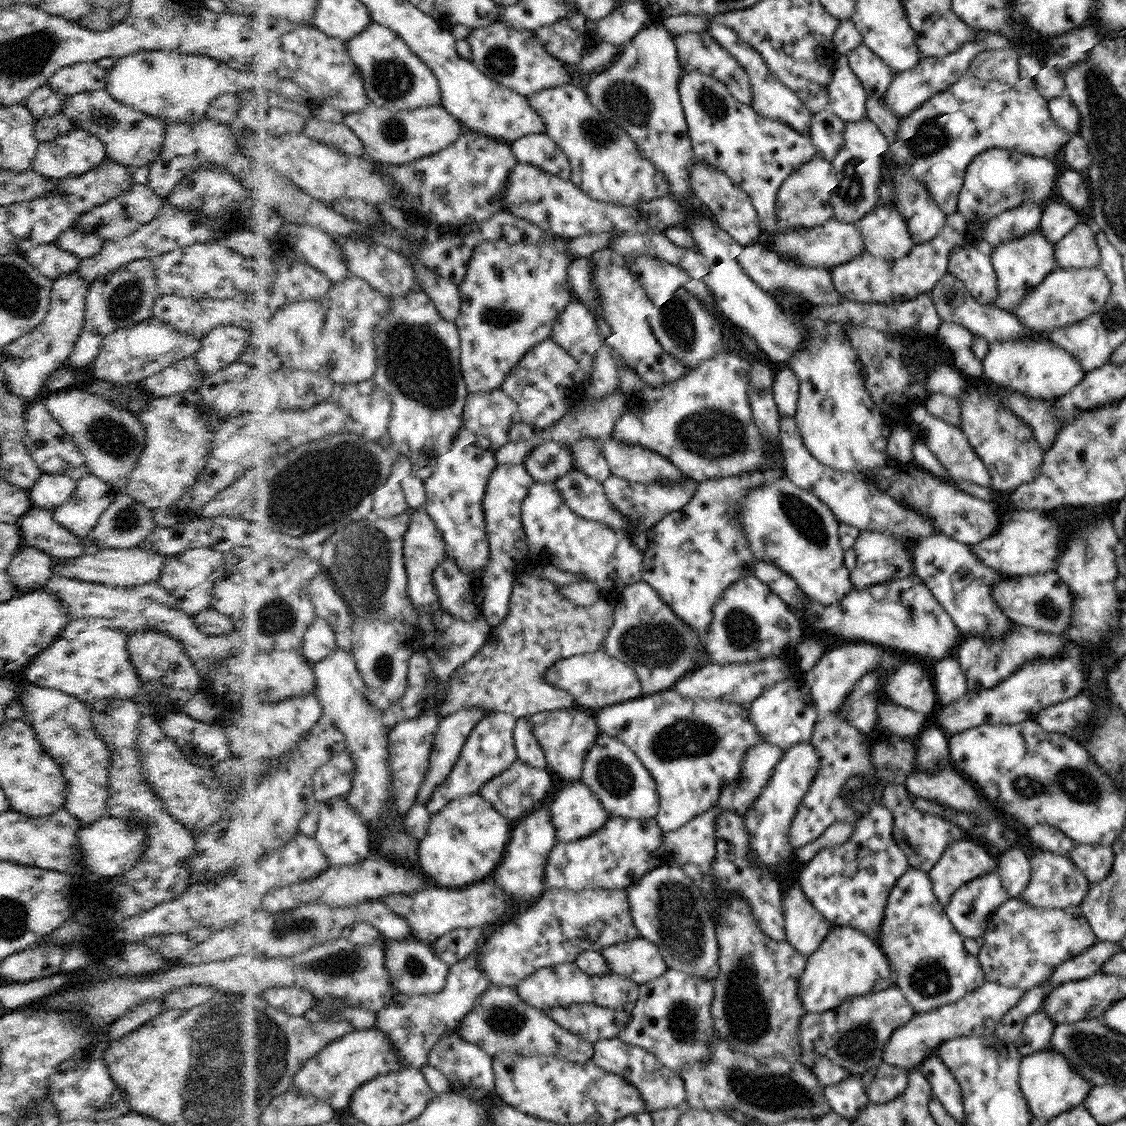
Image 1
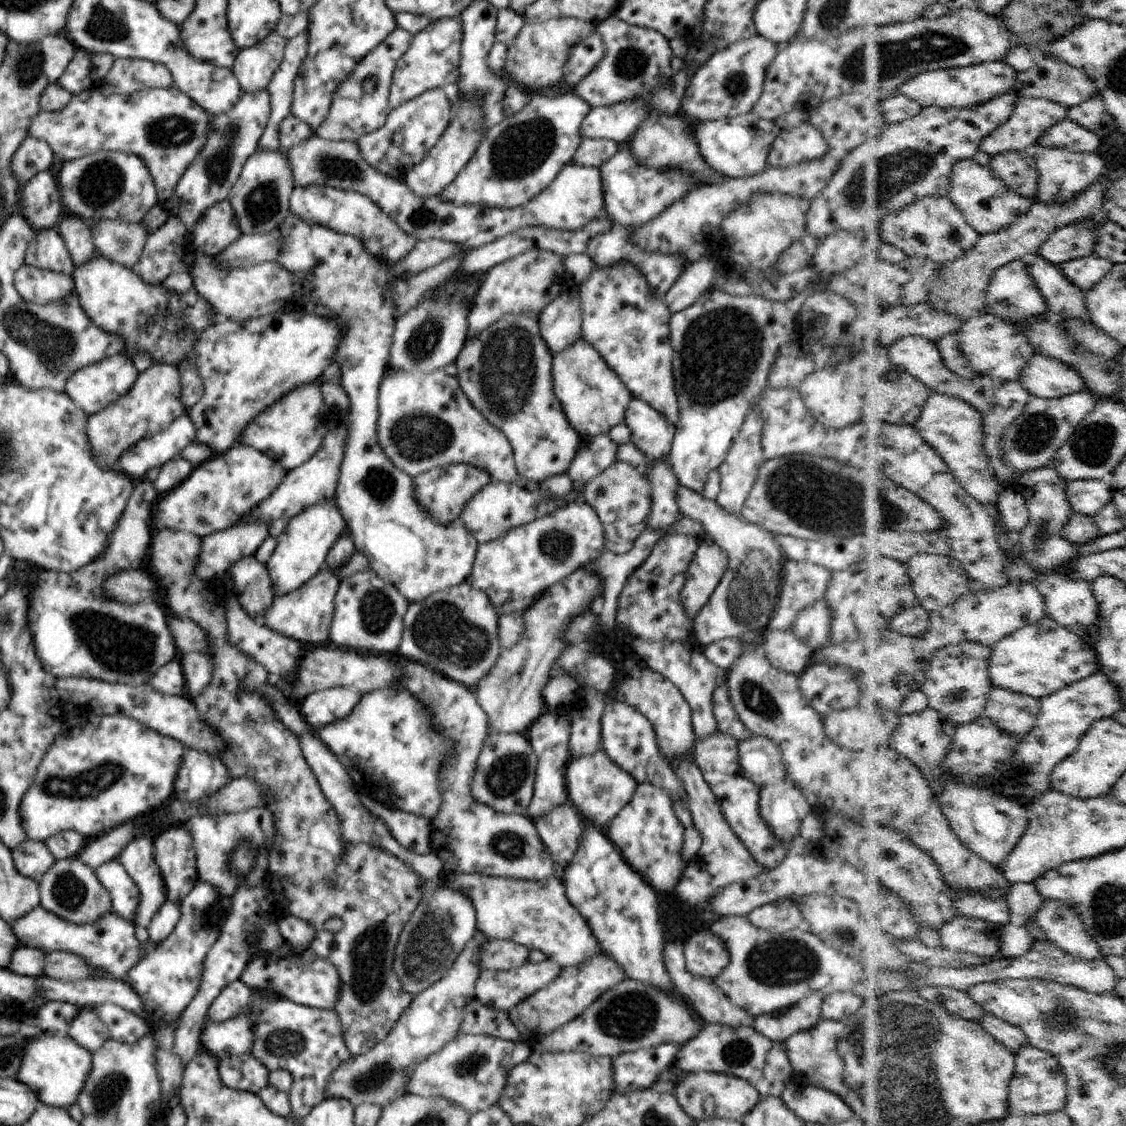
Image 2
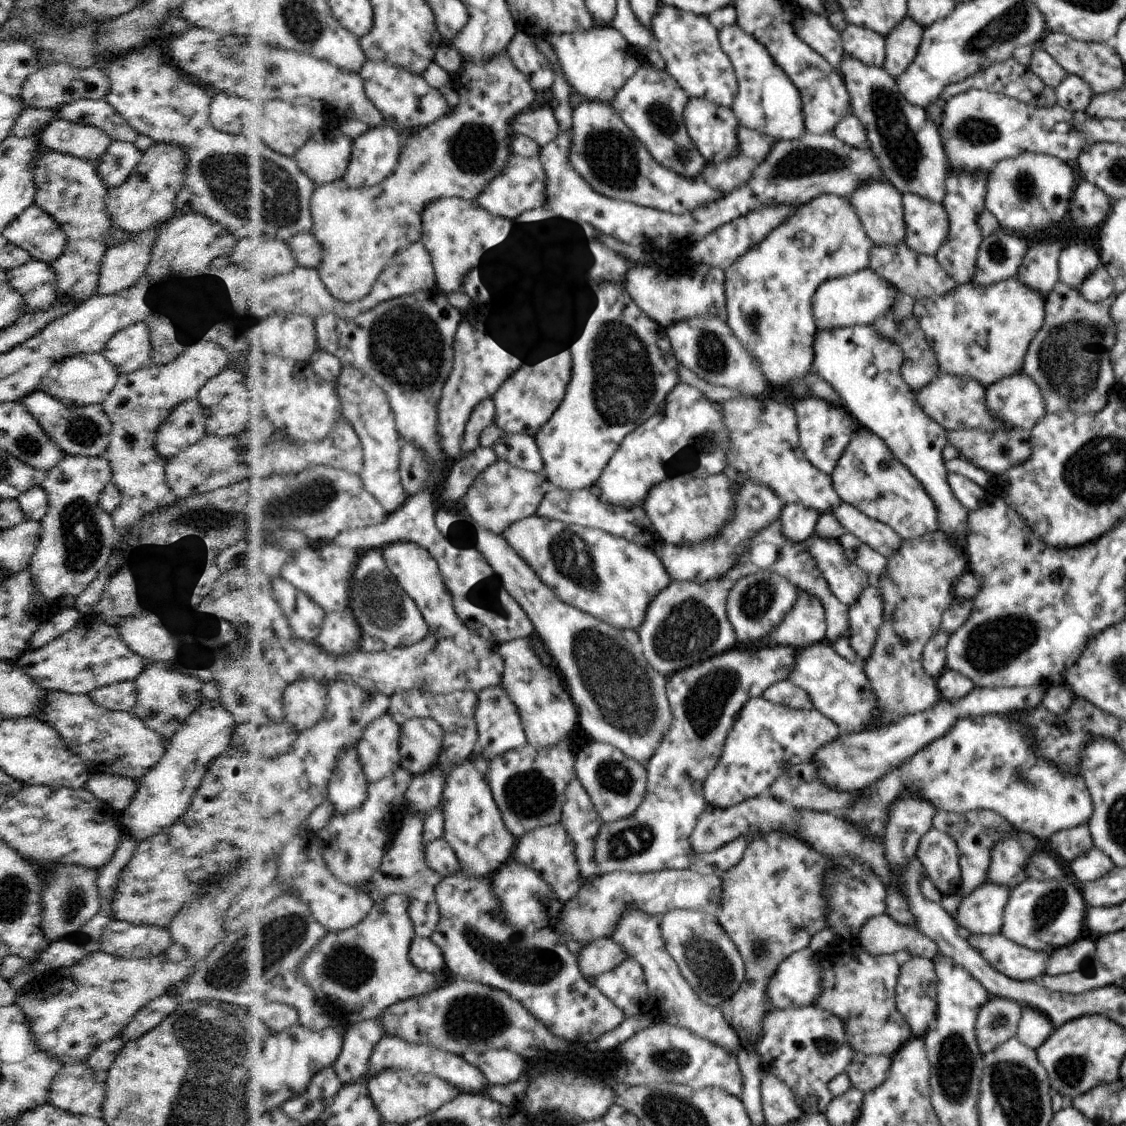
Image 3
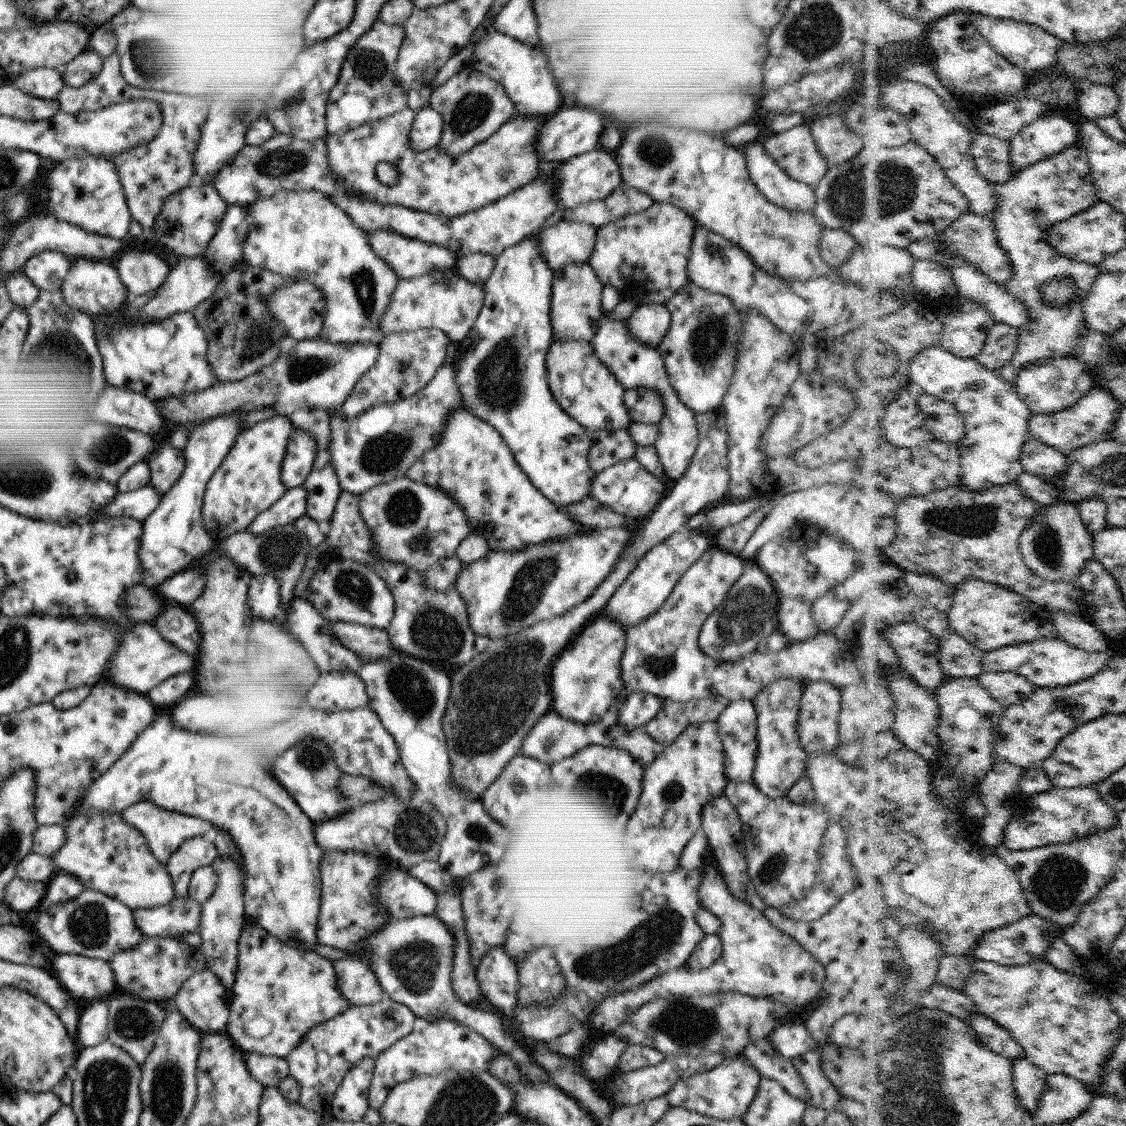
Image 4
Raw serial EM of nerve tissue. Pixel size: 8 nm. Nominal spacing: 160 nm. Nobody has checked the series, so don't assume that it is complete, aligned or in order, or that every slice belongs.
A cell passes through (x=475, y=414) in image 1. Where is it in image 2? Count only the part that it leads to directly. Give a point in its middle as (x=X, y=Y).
(x=654, y=436)

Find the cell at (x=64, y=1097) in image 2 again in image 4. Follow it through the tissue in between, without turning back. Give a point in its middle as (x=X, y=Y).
(x=24, y=1038)

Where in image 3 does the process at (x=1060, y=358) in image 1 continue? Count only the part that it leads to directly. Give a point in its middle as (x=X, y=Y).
(x=1016, y=402)

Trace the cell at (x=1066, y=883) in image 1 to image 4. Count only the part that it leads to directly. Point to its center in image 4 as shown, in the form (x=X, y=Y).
(x=94, y=926)

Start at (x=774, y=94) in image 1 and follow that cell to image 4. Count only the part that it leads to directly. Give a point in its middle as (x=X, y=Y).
(x=366, y=90)

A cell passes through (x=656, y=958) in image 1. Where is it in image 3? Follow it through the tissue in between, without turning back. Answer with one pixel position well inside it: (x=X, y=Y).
(x=601, y=956)

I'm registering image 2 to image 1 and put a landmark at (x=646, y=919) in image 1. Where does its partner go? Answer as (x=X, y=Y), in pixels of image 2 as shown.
(x=473, y=916)

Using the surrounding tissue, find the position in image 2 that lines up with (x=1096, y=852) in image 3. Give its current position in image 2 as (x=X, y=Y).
(x=29, y=852)

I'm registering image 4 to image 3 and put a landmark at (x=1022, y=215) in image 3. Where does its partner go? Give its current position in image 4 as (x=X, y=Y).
(x=103, y=215)

